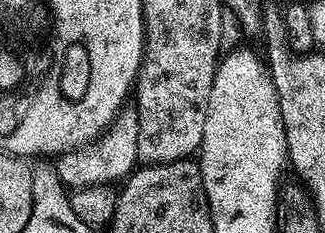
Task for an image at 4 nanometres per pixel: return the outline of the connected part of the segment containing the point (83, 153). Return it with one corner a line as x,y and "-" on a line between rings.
135,107
120,108
96,140
63,153
57,160
60,161
55,161
54,167
58,178
72,190
123,181
138,164
138,114

